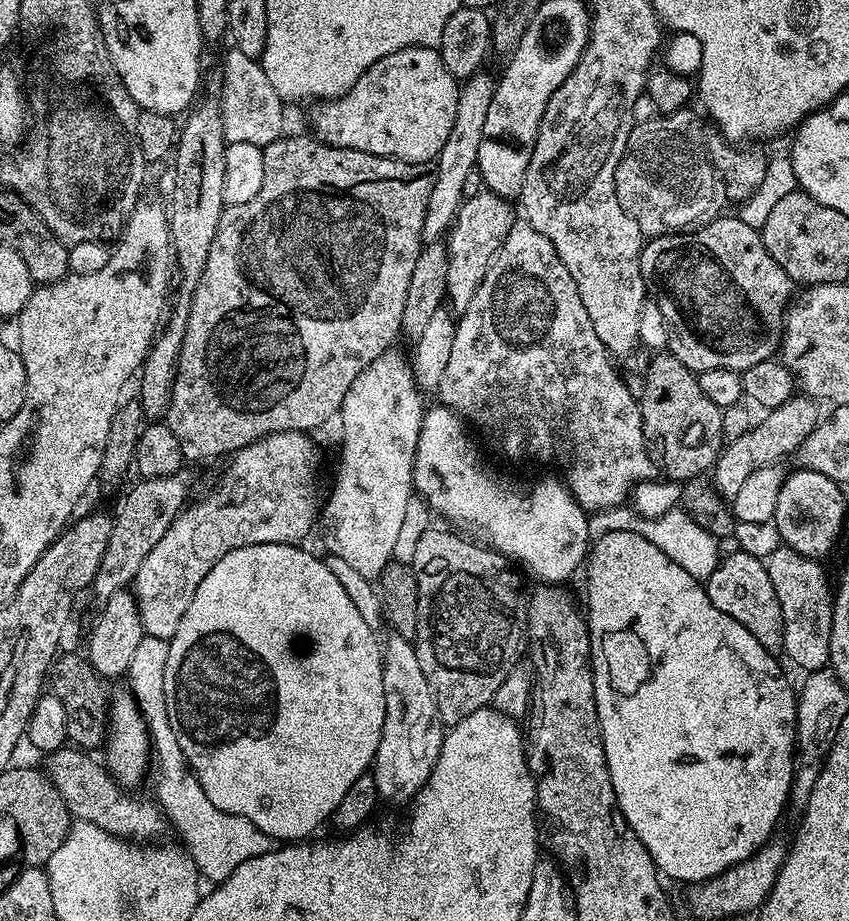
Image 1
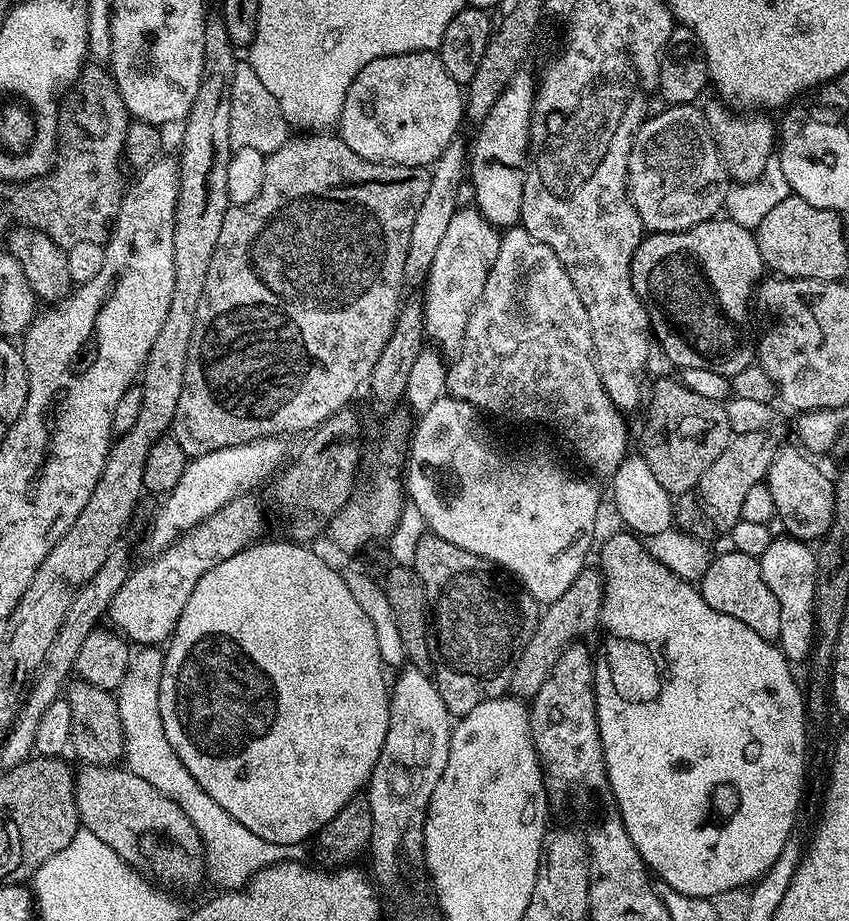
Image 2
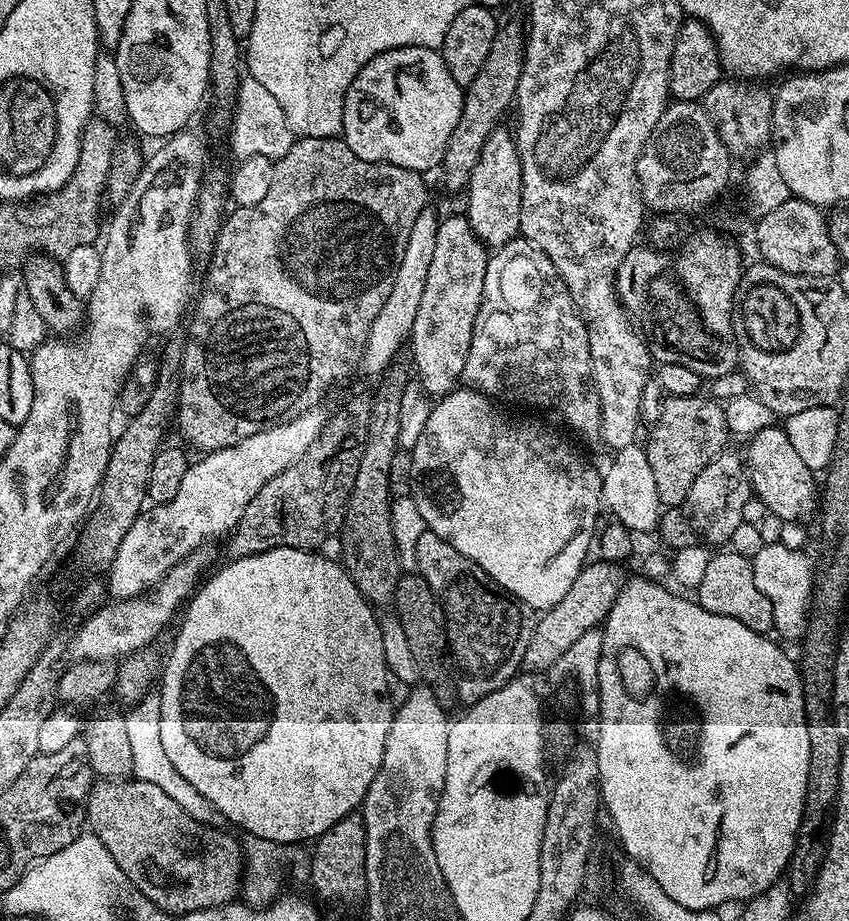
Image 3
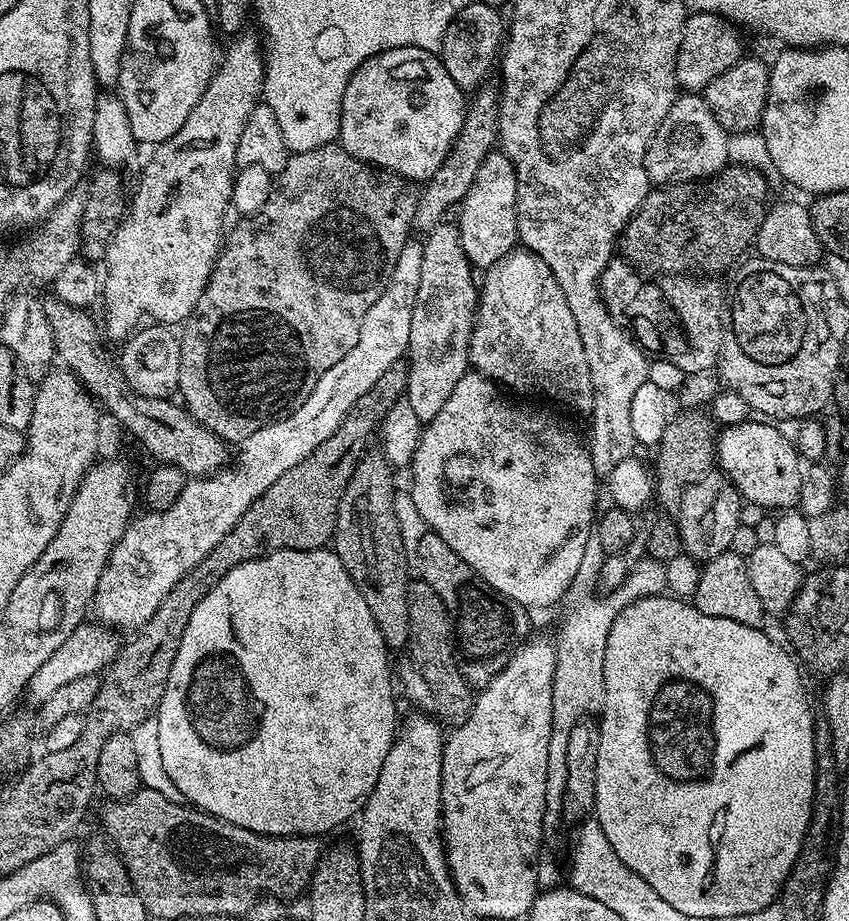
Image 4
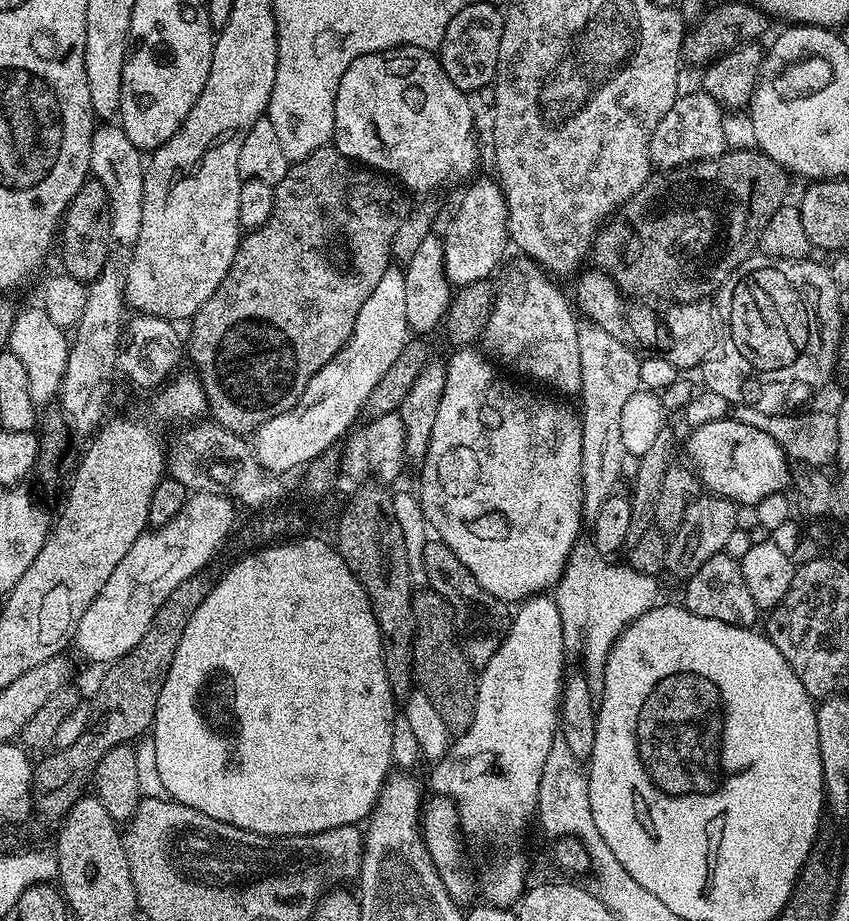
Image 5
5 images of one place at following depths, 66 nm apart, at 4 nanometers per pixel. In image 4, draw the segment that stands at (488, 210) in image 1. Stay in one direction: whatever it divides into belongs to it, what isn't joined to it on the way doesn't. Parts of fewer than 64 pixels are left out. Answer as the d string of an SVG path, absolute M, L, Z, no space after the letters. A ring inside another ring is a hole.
M441 222L423 237L424 253L422 254L422 270L418 282L418 298L414 306L414 314L410 318L410 342L408 343L408 405L418 414L421 425L429 424L442 410L446 398L458 386L464 373L470 368L470 349L468 343L472 337L472 325L476 319L478 308L478 280L472 277L473 265L469 264L466 254L460 245L460 229L455 223Z

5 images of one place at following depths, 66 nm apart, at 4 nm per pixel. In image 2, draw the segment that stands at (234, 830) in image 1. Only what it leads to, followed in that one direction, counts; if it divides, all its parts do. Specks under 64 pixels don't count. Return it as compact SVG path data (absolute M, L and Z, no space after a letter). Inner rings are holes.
M156 646L141 647L128 663L128 669L116 696L118 714L122 718L124 731L124 762L130 772L145 779L156 790L170 797L190 818L190 822L203 840L207 881L210 884L211 882L217 884L220 887L217 889L235 891L243 888L257 872L270 865L281 864L288 860L303 863L307 859L307 847L304 844L269 842L258 834L246 830L246 826L227 814L206 790L202 790L202 786L182 764L162 726L160 687L163 669L164 652Z

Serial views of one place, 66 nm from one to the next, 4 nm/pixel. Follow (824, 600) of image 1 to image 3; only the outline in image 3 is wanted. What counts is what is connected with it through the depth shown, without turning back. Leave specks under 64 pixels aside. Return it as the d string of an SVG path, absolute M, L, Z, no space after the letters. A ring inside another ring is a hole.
M766 542L751 559L754 570L754 586L770 598L774 606L772 627L781 641L799 641L807 630L809 609L812 602L813 561L803 556L800 548L791 548L781 542ZM780 636L781 637L780 637ZM784 639L784 640L783 640Z

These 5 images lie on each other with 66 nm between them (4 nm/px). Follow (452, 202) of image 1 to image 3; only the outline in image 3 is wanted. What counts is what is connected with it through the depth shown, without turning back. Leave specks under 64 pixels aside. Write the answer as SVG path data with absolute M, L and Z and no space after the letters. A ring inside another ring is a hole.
M429 206L418 214L414 226L410 230L410 242L406 242L406 250L400 259L400 265L394 278L394 286L390 290L390 298L378 310L378 318L374 318L374 326L370 326L368 341L364 347L362 368L373 374L379 374L393 363L396 351L409 339L414 318L418 314L418 306L422 306L422 290L426 290L426 274L430 262L434 259L434 240L438 238L441 217L436 216L435 207Z

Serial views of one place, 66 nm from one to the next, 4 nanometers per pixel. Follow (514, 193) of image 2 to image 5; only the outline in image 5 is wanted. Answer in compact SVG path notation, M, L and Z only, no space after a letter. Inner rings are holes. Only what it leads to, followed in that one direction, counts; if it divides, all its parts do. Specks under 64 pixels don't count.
M473 179L467 185L460 209L452 216L448 229L442 232L444 241L444 274L449 284L463 286L479 280L487 280L504 256L504 247L509 247L508 207L504 191L492 180Z

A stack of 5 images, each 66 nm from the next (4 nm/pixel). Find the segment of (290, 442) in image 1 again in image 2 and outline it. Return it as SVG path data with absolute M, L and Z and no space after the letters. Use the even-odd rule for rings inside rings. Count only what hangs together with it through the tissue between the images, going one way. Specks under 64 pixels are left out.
M248 494L236 497L189 532L180 533L169 548L157 551L153 560L129 571L122 590L114 594L106 613L107 619L112 619L111 627L133 645L163 645L176 629L178 618L186 610L186 602L190 602L190 594L194 594L194 586L198 586L202 574L261 539L260 508L252 498Z

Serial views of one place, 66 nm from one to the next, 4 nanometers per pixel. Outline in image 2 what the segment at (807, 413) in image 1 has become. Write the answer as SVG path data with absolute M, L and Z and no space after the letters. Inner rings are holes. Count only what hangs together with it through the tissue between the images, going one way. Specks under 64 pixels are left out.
M769 429L750 431L747 434L734 434L722 454L714 460L697 484L698 495L707 513L715 520L730 526L740 519L742 503L752 486L761 483L768 475L779 445Z

